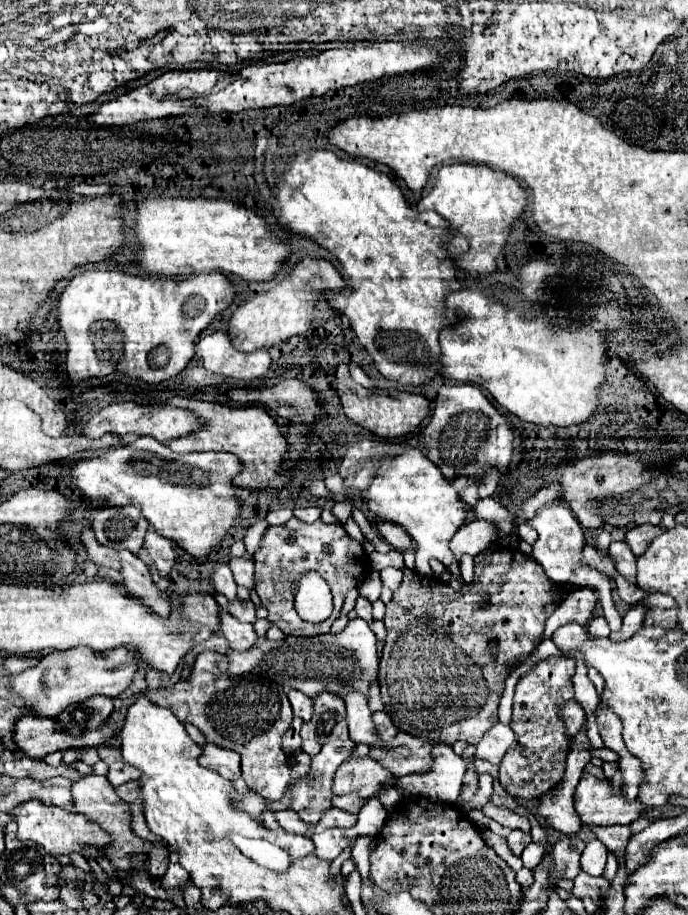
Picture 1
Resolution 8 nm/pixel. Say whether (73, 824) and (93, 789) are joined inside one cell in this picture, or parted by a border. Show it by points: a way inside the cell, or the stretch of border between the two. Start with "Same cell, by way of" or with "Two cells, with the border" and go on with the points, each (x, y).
Two cells, with the border (65, 808), (69, 812), (83, 815), (86, 819), (96, 822), (110, 836), (111, 843), (100, 851)

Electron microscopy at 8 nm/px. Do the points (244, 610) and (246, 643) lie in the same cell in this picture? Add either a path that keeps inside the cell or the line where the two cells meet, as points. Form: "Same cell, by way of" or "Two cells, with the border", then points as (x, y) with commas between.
Two cells, with the border (219, 608), (223, 608), (223, 610), (230, 612), (233, 616), (236, 616), (240, 621), (253, 624)

